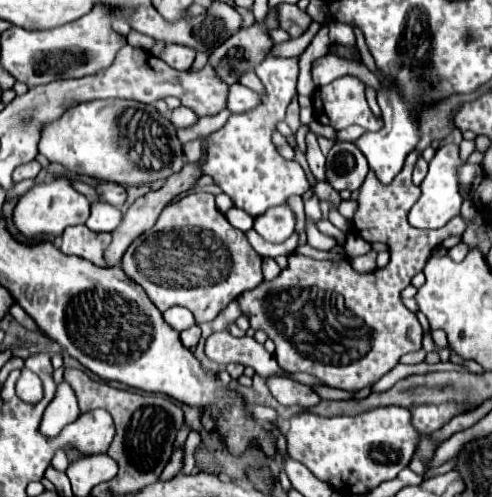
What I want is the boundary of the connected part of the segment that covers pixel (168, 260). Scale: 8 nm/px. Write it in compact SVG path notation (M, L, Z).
M190 193L166 205L156 225L144 231L122 257L126 275L142 285L160 311L182 305L192 311L196 323L212 321L242 291L262 283L260 263L262 257L250 247L244 231L232 227L216 209L212 193Z

